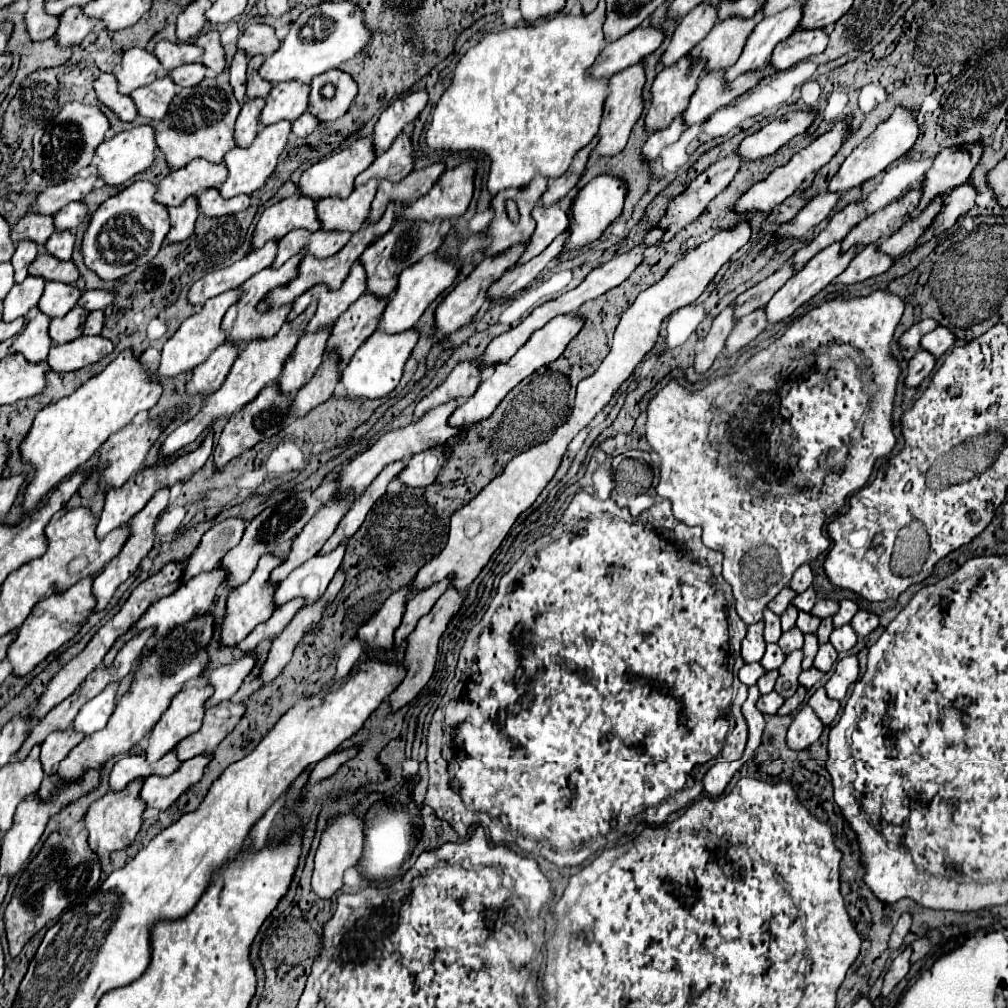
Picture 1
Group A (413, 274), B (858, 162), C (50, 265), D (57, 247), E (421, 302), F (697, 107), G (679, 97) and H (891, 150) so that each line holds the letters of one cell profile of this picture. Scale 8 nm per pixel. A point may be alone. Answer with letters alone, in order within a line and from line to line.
A E
B H
C
D
F
G

